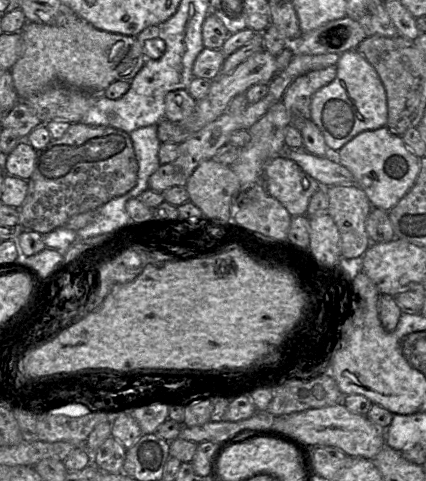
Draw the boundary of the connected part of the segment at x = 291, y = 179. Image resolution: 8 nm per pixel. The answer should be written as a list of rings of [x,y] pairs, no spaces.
[[[287,157],[264,163],[264,187],[291,216],[305,215],[309,200],[320,184]]]

